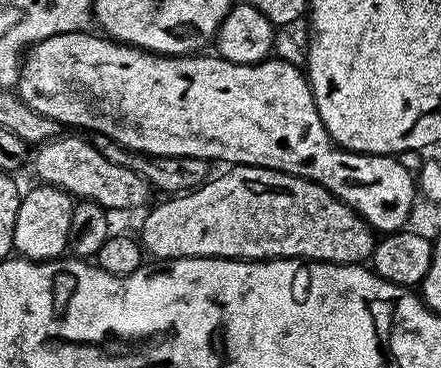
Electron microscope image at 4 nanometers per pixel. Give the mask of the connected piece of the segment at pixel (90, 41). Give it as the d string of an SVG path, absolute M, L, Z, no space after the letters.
M83 30L81 32L69 32L68 34L56 34L52 38L44 38L39 44L31 44L28 51L25 53L24 59L21 61L20 64L20 71L18 74L18 83L16 85L16 92L18 96L20 96L28 106L32 108L34 111L38 111L42 115L46 115L50 119L55 119L56 122L62 124L63 126L69 126L71 124L71 129L78 130L82 128L87 133L95 134L98 133L100 135L107 135L108 138L114 139L116 142L120 144L120 146L124 146L126 148L130 148L132 151L143 152L144 155L160 155L160 156L187 156L188 158L200 158L204 159L209 162L216 162L216 160L223 160L223 165L226 166L237 166L240 164L247 164L248 166L256 166L257 168L271 168L272 170L276 170L277 172L287 172L289 176L302 176L305 180L312 180L317 181L319 178L318 176L322 176L325 174L326 171L334 172L337 170L338 167L342 164L342 156L346 158L346 193L344 193L344 199L346 205L351 208L357 216L362 216L364 218L364 222L369 224L371 228L374 229L375 233L378 234L389 234L391 232L400 232L403 231L407 227L406 219L410 216L410 211L414 208L414 196L416 197L416 176L413 171L409 172L408 169L405 168L404 165L401 164L399 157L397 155L393 156L368 156L360 152L346 152L344 156L343 149L339 148L337 144L331 140L330 135L328 134L328 130L324 126L324 122L320 118L320 110L316 106L316 102L314 101L314 95L312 94L312 90L310 89L310 82L306 79L305 71L301 67L296 65L290 65L286 61L279 60L277 58L267 58L265 60L261 60L259 64L237 64L236 62L228 62L227 60L222 59L221 56L217 54L211 54L211 56L206 56L207 54L191 54L188 56L160 56L157 52L146 52L143 48L133 48L130 44L119 44L118 41L112 40L107 38L105 35L97 34L98 36L93 36L93 31L90 30Z

